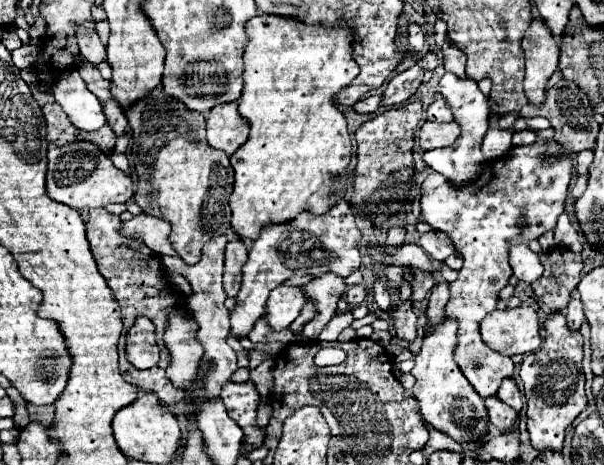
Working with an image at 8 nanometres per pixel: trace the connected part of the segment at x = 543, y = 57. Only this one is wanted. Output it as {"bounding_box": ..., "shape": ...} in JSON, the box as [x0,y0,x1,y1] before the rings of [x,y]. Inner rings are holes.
{"bounding_box":[521,17,559,105],"shape":[[[535,17],[523,37],[521,47],[525,51],[525,67],[527,67],[525,95],[529,103],[541,105],[547,97],[547,81],[557,71],[559,63],[557,39],[549,33],[543,21]]]}

